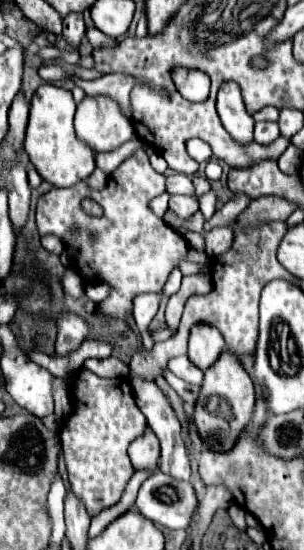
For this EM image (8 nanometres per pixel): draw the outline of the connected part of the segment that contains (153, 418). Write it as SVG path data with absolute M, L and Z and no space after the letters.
M133 376L131 378L131 386L135 390L135 396L139 398L137 406L141 408L141 412L145 414L147 418L147 424L153 428L153 432L157 434L159 442L161 442L161 458L159 458L159 468L161 472L177 478L177 480L189 480L191 478L191 470L189 470L189 458L187 458L187 450L185 450L185 444L183 444L183 438L181 438L181 424L167 400L167 396L161 392L161 388L151 382L151 380L145 380L141 376Z

